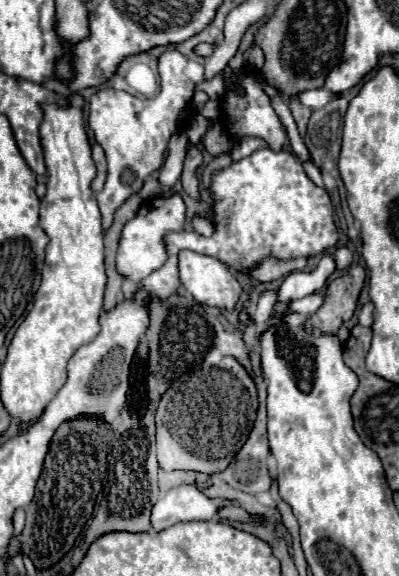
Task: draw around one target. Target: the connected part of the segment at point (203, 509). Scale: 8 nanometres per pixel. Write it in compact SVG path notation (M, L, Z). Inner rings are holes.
M178 487L160 497L152 509L152 531L164 531L180 521L208 521L224 501L212 501L196 487Z

